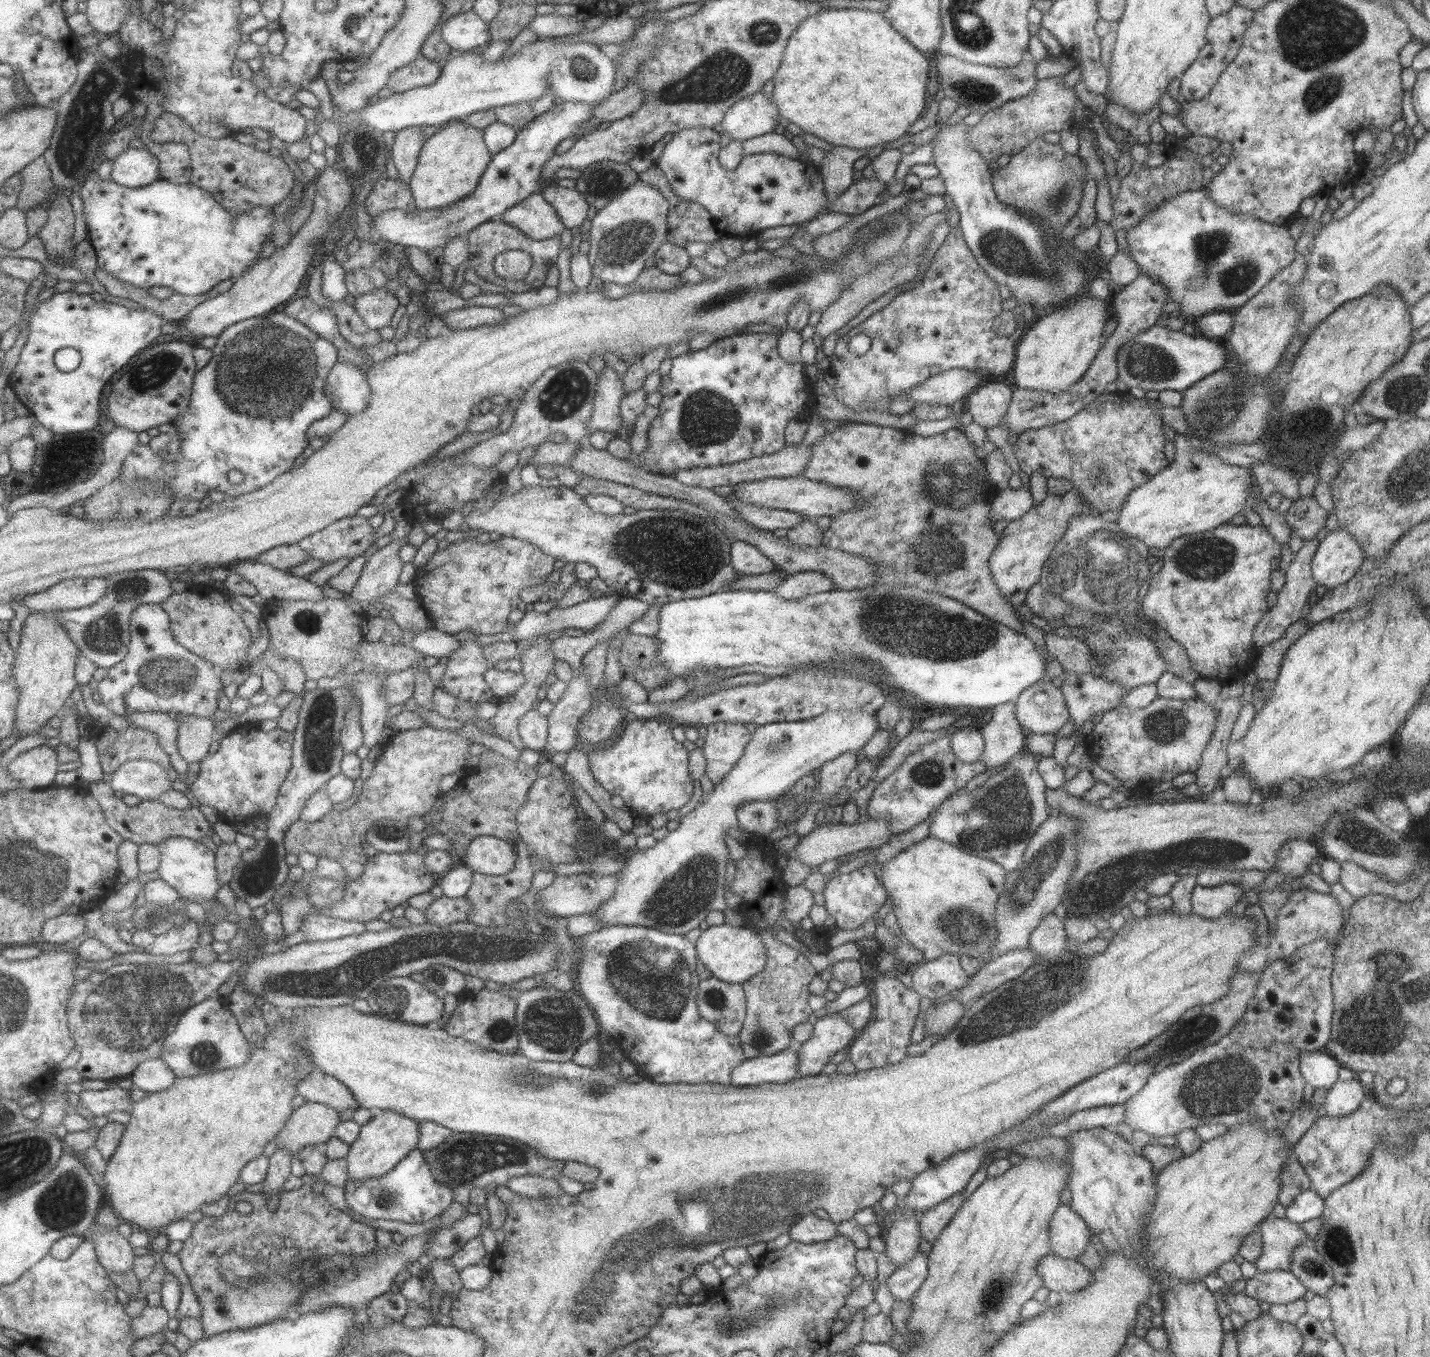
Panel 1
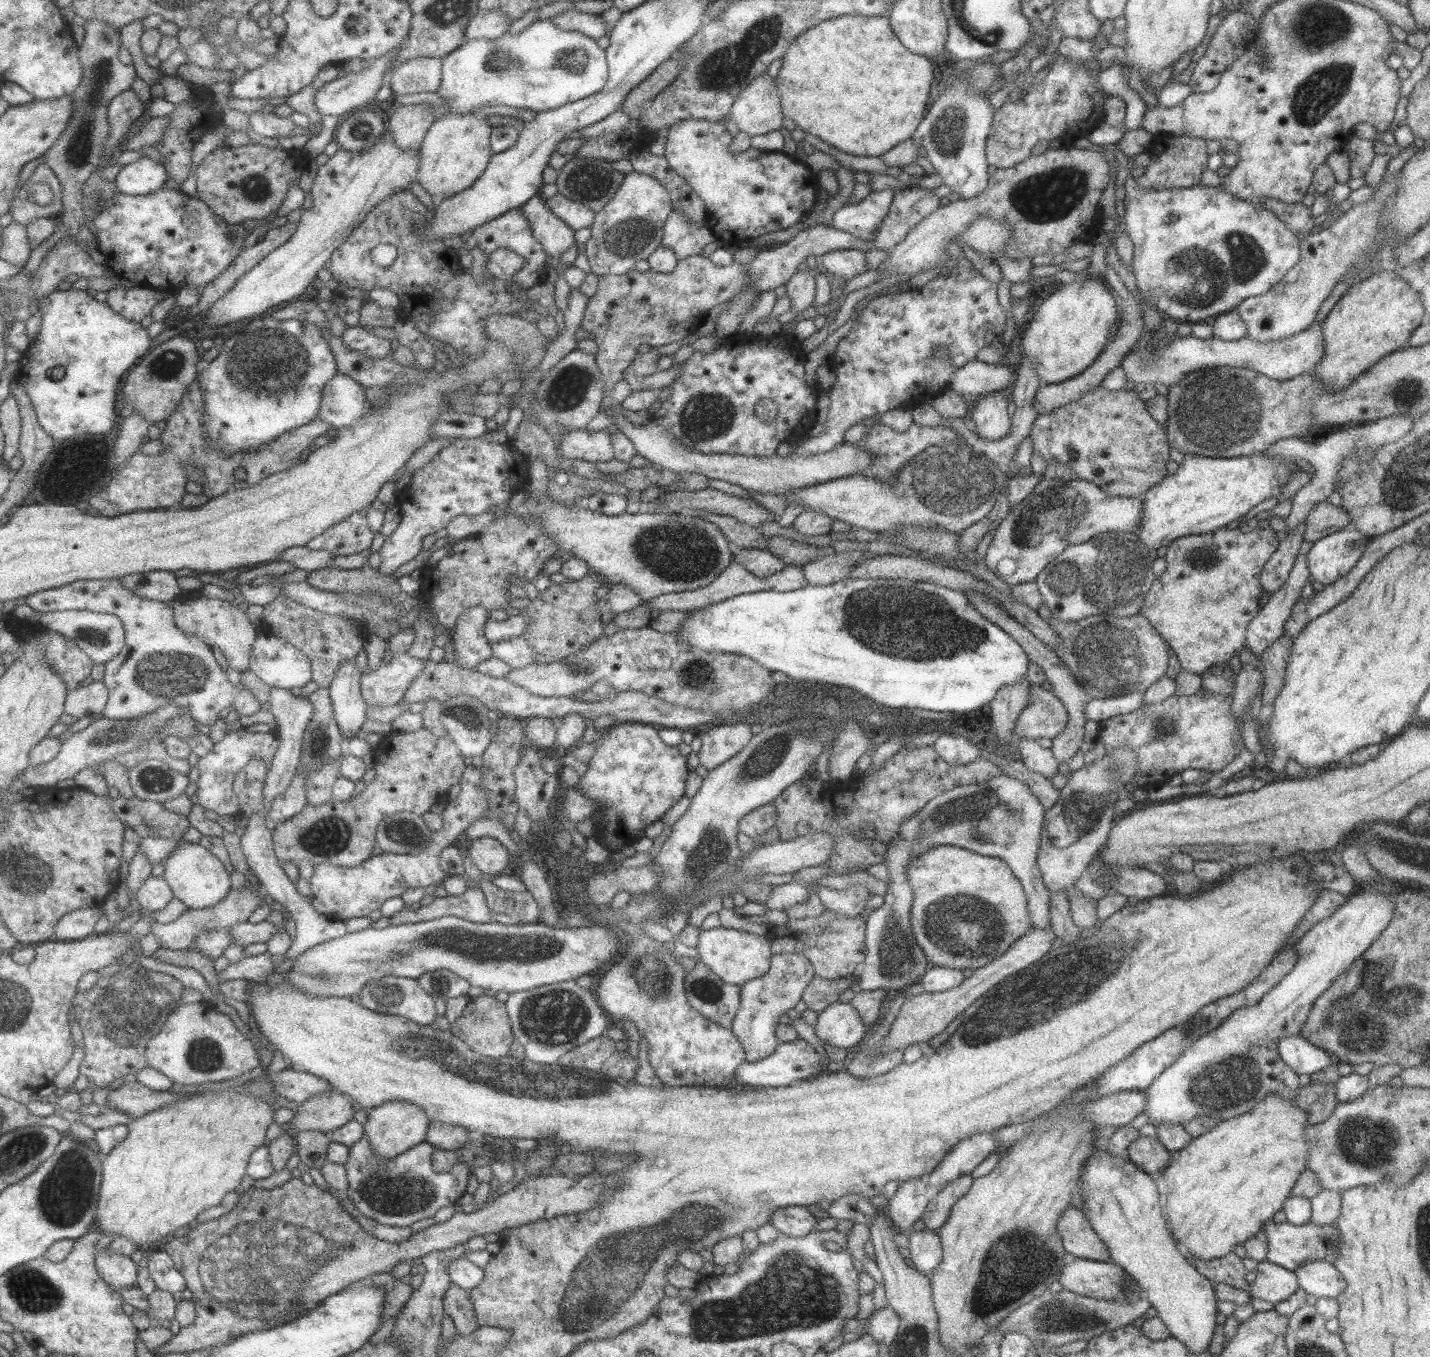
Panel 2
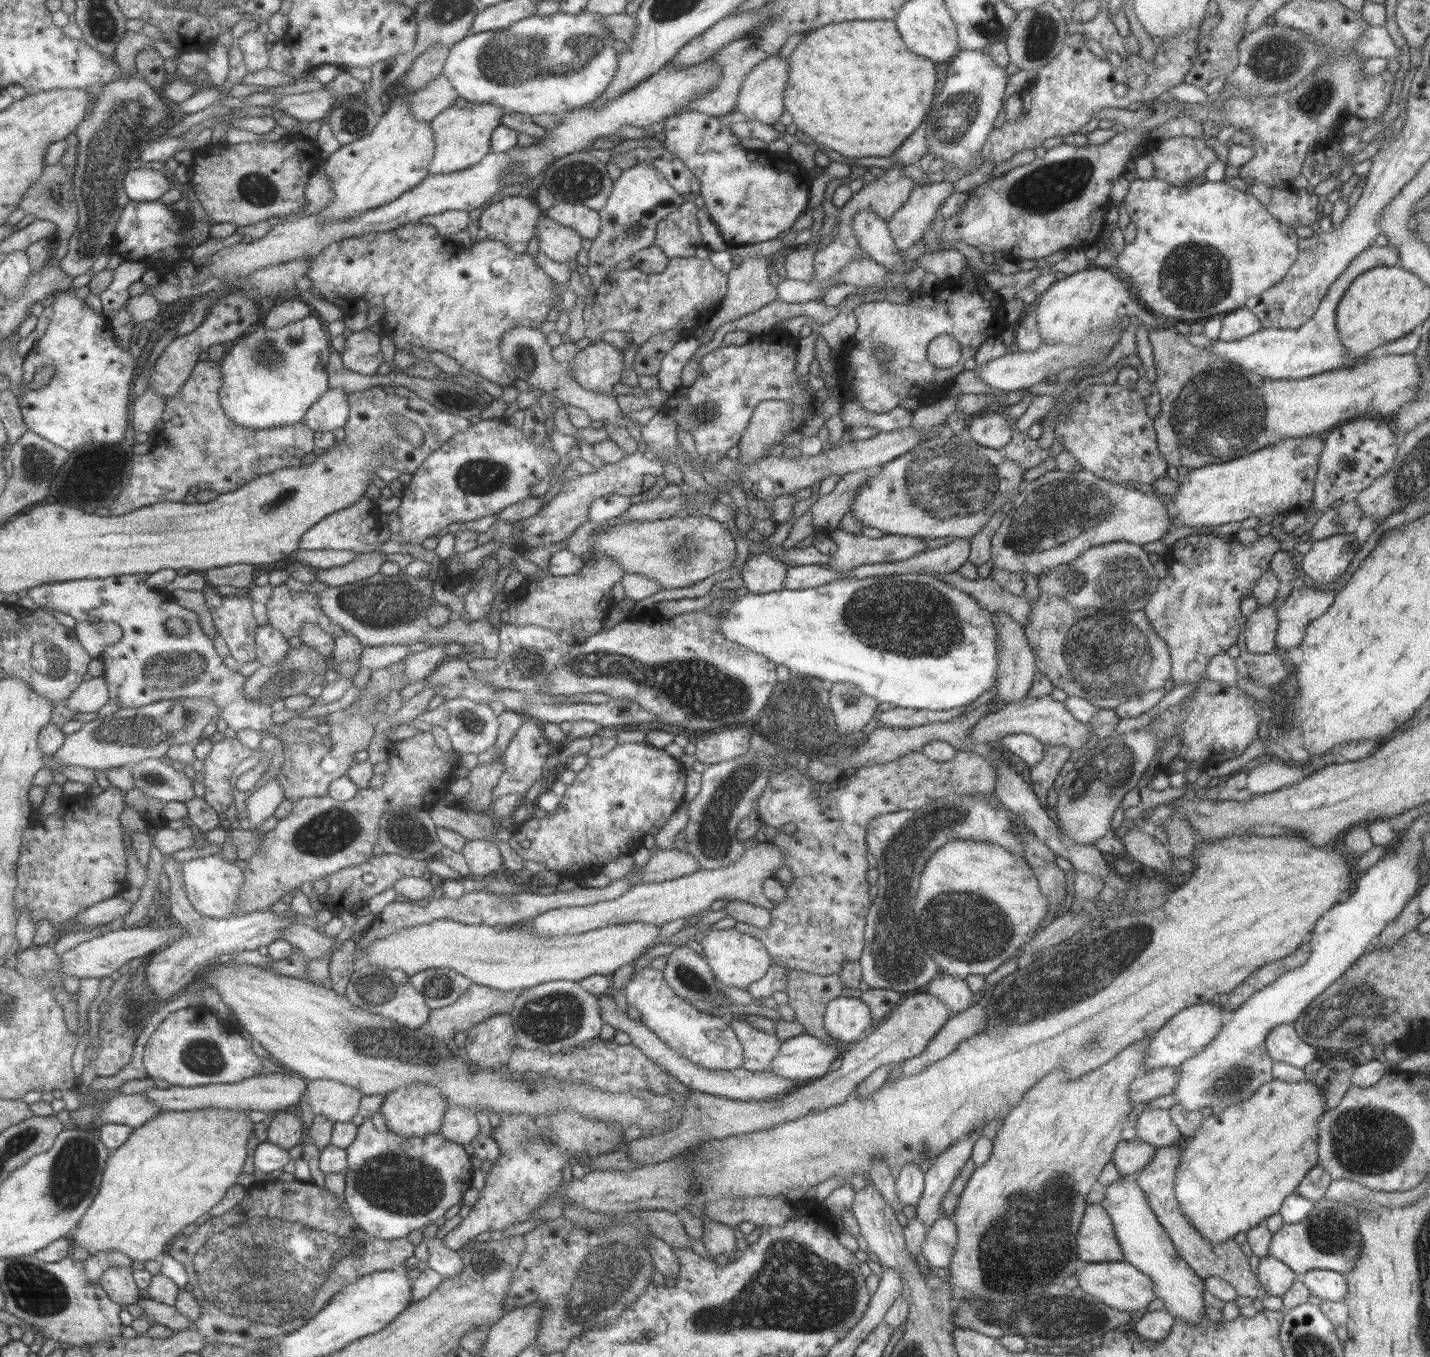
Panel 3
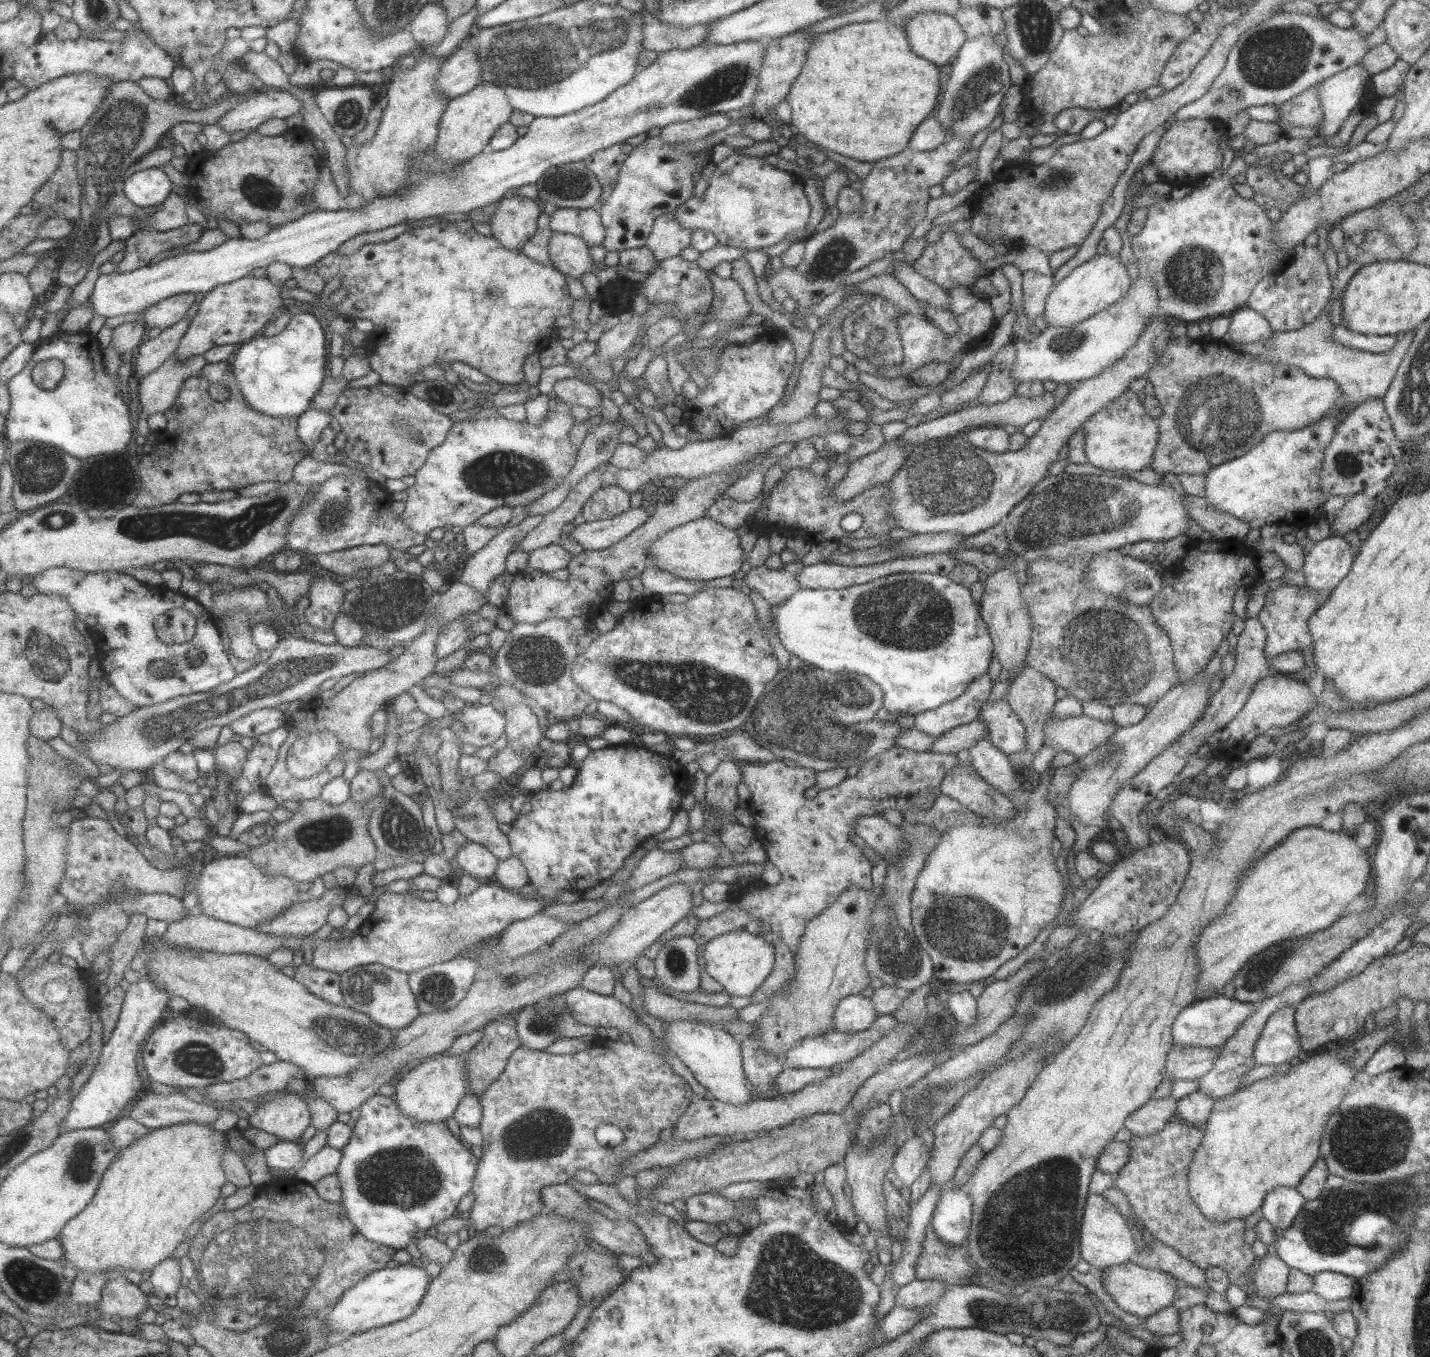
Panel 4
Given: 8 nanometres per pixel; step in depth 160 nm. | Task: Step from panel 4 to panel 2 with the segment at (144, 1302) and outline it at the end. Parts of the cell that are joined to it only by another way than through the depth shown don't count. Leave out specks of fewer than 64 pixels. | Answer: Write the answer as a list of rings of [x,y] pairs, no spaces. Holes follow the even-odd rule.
[[[106,1247],[99,1252],[96,1267],[103,1280],[115,1290],[123,1291],[136,1287],[139,1266],[129,1256],[123,1256]]]

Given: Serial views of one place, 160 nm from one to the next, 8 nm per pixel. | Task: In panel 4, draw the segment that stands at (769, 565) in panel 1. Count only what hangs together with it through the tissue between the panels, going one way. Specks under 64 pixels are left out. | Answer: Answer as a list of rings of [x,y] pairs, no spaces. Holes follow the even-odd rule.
[[[763,564],[751,567],[745,579],[741,581],[749,589],[759,593],[772,608],[783,604],[797,589],[801,588],[790,572],[785,572],[782,568],[770,570]]]

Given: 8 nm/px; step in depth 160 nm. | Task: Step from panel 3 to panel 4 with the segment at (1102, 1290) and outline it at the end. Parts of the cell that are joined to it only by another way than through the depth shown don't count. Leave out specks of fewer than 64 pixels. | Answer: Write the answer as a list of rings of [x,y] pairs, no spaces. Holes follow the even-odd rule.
[[[1133,1262],[1102,1269],[1101,1285],[1112,1298],[1111,1302],[1132,1316],[1147,1319],[1155,1312],[1171,1306],[1175,1290],[1180,1286],[1176,1278],[1157,1269],[1148,1269],[1135,1265]]]

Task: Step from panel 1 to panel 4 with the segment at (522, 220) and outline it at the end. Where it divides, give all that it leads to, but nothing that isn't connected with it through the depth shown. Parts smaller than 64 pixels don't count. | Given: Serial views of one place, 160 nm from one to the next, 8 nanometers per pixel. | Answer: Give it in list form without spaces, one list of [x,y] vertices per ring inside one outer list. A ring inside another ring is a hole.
[[[551,232],[547,248],[551,265],[563,275],[580,280],[584,274],[596,271],[589,246],[578,237]]]

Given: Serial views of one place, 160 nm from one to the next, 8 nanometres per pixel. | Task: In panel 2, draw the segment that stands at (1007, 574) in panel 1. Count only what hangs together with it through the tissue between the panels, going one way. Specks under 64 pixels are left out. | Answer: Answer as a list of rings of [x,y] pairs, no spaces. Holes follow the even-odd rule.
[[[1039,478],[1035,488],[1023,498],[1022,502],[1013,504],[1012,509],[1000,520],[993,529],[993,535],[984,557],[987,568],[997,575],[1005,585],[1014,585],[1027,581],[1035,581],[1039,574],[1057,555],[1073,544],[1085,542],[1099,534],[1121,532],[1137,534],[1142,519],[1144,504],[1139,497],[1109,496],[1092,482],[1076,478],[1062,481],[1061,479]],[[1003,558],[1011,558],[1015,562],[1015,570],[1009,575],[1001,575],[997,564]]]

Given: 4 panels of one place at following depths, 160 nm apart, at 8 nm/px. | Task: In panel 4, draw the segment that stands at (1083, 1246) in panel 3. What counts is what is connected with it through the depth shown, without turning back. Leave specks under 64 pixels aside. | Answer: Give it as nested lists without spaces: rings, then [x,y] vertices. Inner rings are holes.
[[[1089,1194],[1084,1206],[1080,1228],[1080,1258],[1103,1269],[1107,1266],[1135,1262],[1138,1254],[1134,1229],[1101,1195]]]

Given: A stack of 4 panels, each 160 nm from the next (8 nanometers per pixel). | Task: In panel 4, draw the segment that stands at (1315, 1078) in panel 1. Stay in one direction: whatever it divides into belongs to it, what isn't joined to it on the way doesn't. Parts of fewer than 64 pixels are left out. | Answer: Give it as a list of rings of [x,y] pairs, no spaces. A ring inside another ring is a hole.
[[[1281,1005],[1266,1018],[1253,1045],[1252,1057],[1255,1065],[1285,1063],[1300,1051],[1300,1042],[1294,1027],[1295,1009],[1293,1005]]]

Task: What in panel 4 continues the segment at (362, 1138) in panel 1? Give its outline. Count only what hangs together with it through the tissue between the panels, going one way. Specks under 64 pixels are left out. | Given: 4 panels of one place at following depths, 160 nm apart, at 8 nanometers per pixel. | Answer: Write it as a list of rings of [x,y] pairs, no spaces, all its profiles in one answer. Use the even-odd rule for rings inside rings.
[[[437,1053],[414,1066],[393,1083],[396,1089],[391,1098],[396,1100],[402,1115],[410,1119],[445,1122],[455,1112],[462,1096],[466,1095],[464,1080],[468,1075],[464,1054]]]

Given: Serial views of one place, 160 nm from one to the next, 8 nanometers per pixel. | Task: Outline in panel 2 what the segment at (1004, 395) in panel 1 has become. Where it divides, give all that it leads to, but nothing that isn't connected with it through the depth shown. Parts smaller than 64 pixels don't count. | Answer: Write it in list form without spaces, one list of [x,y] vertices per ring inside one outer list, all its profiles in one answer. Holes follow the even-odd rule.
[[[997,392],[985,394],[979,399],[970,418],[975,424],[975,434],[982,440],[999,440],[1011,428],[1010,415],[1005,409],[1009,401]]]

